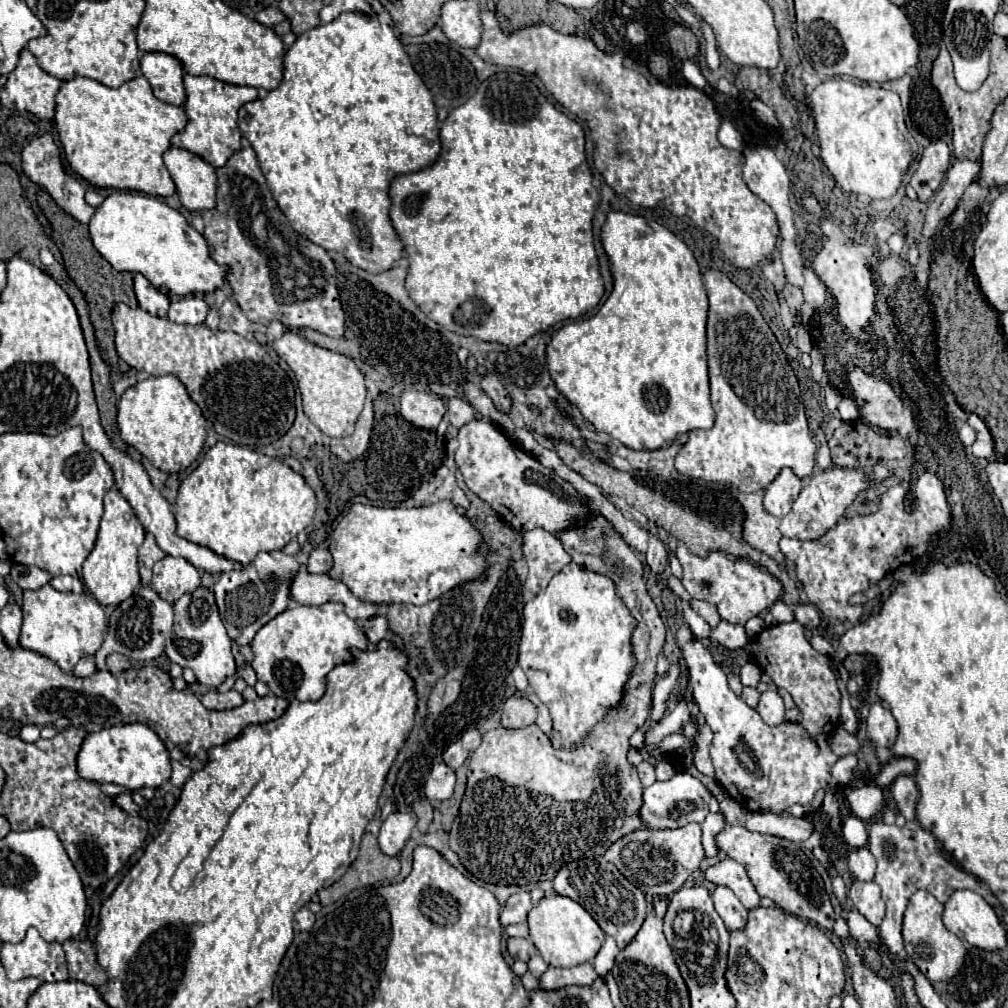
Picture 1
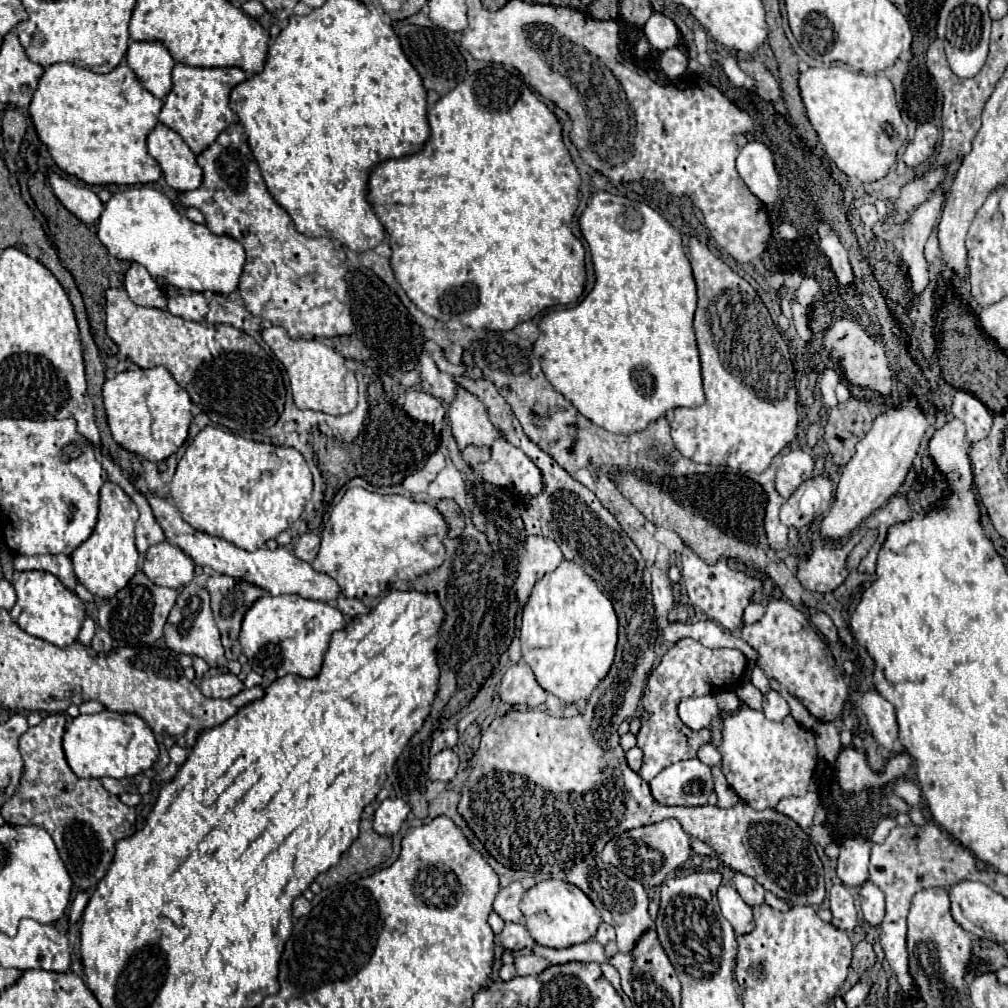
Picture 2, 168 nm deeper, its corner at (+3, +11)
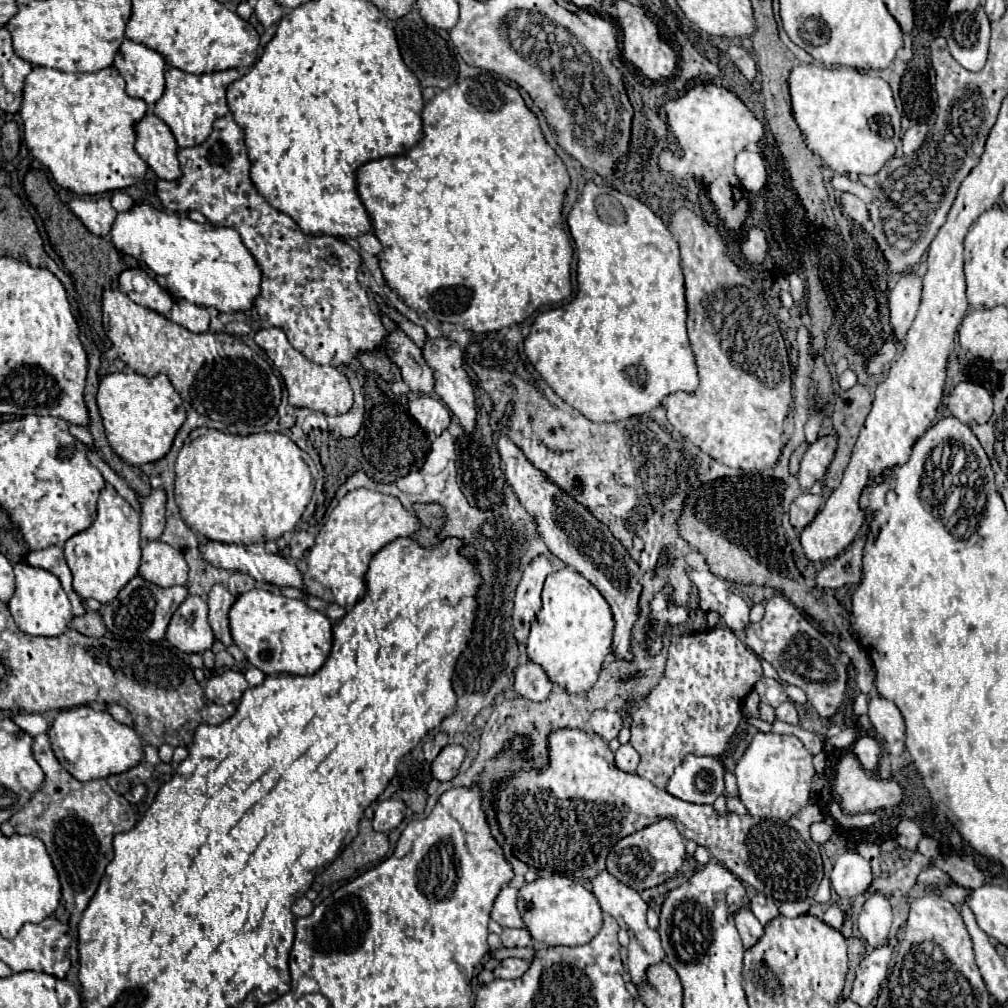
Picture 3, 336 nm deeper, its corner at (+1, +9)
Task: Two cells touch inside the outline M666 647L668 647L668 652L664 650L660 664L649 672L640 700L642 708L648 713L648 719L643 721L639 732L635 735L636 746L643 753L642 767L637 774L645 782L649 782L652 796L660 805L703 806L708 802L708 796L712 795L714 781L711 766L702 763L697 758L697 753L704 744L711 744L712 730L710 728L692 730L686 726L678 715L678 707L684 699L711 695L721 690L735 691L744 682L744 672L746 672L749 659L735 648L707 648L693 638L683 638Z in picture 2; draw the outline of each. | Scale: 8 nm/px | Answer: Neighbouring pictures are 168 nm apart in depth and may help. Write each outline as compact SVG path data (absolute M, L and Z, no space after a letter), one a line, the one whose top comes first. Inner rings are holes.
M683 638L683 640L678 640L678 642L666 647L668 647L668 652L664 650L660 664L658 664L657 668L653 667L647 677L646 687L643 690L640 704L648 713L648 719L643 721L639 732L635 735L636 746L643 753L642 767L637 774L645 782L649 783L667 766L681 760L697 758L698 749L704 746L704 744L711 744L710 742L712 742L712 730L710 728L692 730L692 728L686 726L684 721L680 719L678 707L681 702L688 698L719 693L721 690L735 691L744 682L744 672L746 672L749 661L746 655L740 650L735 648L707 648L707 646L700 644L700 642L693 640L693 638Z
M692 758L667 766L649 786L660 805L703 806L712 795L714 781L711 766Z

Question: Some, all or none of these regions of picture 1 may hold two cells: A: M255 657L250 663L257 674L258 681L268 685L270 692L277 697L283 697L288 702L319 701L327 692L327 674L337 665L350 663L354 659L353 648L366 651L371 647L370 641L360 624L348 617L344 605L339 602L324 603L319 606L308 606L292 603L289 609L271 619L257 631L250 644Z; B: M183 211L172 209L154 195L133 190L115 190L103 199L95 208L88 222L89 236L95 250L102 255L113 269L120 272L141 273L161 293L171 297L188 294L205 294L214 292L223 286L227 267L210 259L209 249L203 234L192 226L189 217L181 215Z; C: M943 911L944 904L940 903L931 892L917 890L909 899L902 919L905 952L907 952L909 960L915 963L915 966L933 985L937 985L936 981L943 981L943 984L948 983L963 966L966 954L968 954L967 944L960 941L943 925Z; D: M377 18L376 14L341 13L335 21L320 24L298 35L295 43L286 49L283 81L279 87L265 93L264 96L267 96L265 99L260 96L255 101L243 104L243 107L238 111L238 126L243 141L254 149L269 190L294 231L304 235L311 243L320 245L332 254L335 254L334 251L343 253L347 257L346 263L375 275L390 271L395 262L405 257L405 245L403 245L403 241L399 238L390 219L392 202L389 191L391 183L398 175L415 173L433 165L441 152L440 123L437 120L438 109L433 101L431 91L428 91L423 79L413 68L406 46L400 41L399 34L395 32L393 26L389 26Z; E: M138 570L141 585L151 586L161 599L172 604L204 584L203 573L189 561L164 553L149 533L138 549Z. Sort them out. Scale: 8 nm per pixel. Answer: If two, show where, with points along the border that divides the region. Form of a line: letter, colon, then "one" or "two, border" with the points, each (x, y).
A: one
B: one
C: one
D: one
E: two, border (166, 556), (163, 556), (152, 567), (151, 585)

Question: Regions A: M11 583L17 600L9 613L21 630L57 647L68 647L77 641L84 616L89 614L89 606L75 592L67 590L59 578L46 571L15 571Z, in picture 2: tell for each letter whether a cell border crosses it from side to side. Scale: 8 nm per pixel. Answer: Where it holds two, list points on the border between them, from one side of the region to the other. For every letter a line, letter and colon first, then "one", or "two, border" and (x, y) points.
A: one

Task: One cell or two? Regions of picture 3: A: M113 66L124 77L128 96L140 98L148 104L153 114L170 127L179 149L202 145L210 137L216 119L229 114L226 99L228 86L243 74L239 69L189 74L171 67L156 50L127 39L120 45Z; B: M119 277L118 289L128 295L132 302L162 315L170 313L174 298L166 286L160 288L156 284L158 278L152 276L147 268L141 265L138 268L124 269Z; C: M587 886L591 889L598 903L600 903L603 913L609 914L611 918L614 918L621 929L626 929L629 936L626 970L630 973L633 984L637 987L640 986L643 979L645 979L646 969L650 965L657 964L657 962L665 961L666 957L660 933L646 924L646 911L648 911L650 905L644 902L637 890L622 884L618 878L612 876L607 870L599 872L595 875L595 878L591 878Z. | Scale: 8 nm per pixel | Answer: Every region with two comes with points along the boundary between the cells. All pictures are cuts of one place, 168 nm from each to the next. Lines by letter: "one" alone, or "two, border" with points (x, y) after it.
A: two, border (170, 66), (164, 74), (165, 88), (163, 93), (151, 108)
B: one
C: one

